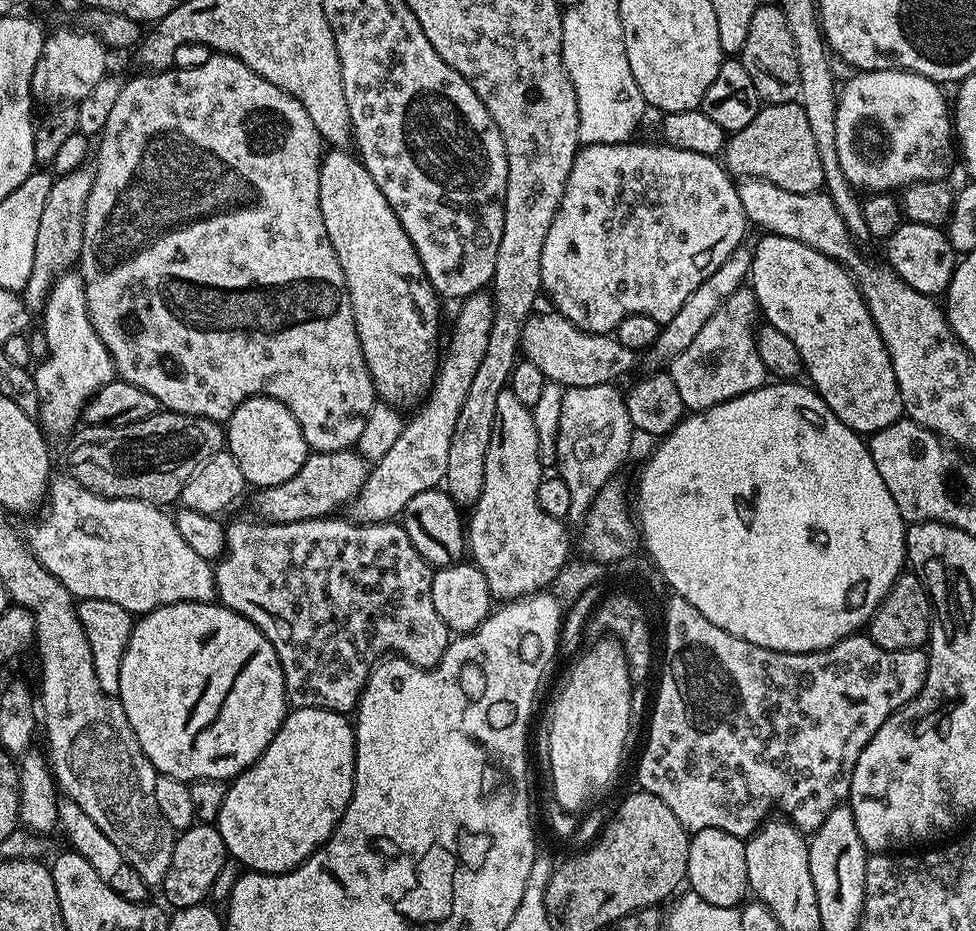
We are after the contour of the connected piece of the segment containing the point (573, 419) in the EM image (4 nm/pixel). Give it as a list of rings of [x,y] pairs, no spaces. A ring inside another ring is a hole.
[[[611,383],[596,384],[592,387],[574,387],[563,391],[563,398],[558,412],[558,436],[556,438],[556,452],[568,458],[582,457],[582,470],[589,474],[594,484],[607,481],[618,466],[620,460],[626,457],[632,446],[634,429],[629,420],[628,403]]]

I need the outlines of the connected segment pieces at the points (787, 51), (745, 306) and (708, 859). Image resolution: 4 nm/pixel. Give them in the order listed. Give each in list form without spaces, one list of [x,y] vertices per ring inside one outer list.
[[[761,3],[756,7],[754,18],[750,18],[746,46],[742,46],[738,58],[742,66],[746,66],[746,74],[750,74],[750,82],[754,82],[754,90],[758,90],[765,105],[791,104],[799,97],[798,54],[795,53],[795,42],[787,26],[786,14],[779,3]]]
[[[742,295],[729,296],[702,330],[694,335],[690,346],[671,357],[670,375],[689,413],[705,412],[716,404],[737,400],[742,394],[762,388],[766,383],[758,336],[754,328],[752,332],[752,319],[758,312],[753,297]]]
[[[707,828],[695,833],[688,842],[686,880],[691,891],[697,892],[706,902],[719,908],[735,909],[745,899],[743,896],[749,895],[750,892],[746,870],[745,841],[726,830],[717,828]]]

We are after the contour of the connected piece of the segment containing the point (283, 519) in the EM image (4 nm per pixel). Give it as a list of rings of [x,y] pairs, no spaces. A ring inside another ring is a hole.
[[[355,451],[309,453],[294,478],[274,487],[257,489],[252,500],[253,511],[266,522],[292,524],[294,521],[319,519],[329,515],[331,506],[355,499],[364,484],[366,464]],[[264,504],[272,504],[272,512],[264,512]]]

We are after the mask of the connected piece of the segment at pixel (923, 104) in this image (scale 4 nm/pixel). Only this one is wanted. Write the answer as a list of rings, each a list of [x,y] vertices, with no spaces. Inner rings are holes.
[[[898,68],[857,71],[852,75],[856,76],[850,77],[836,96],[834,160],[840,163],[845,178],[865,194],[888,194],[896,190],[892,188],[943,181],[943,176],[952,168],[952,152],[954,156],[954,116],[950,111],[949,97],[948,100],[944,97],[945,89],[937,81]]]

